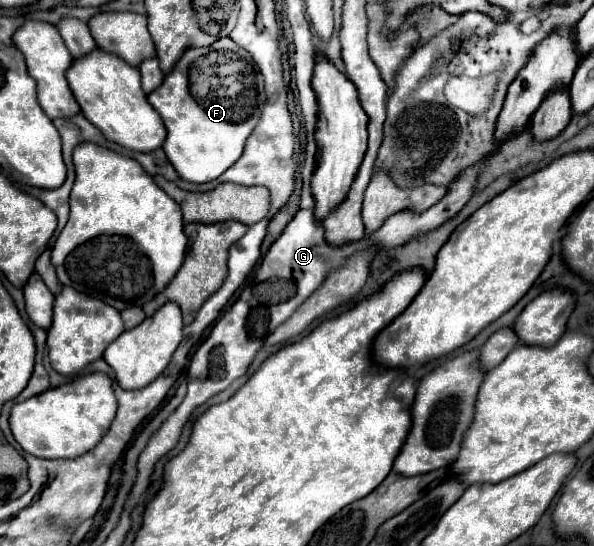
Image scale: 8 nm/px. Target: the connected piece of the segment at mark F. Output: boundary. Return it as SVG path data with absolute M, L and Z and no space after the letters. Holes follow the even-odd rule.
M230 37L218 39L210 47L186 49L162 85L148 95L168 131L166 147L162 145L162 149L186 181L206 183L220 177L238 161L248 135L260 121L262 103L266 101L262 75L254 63L238 55L248 53ZM194 63L198 63L198 75L192 75Z

